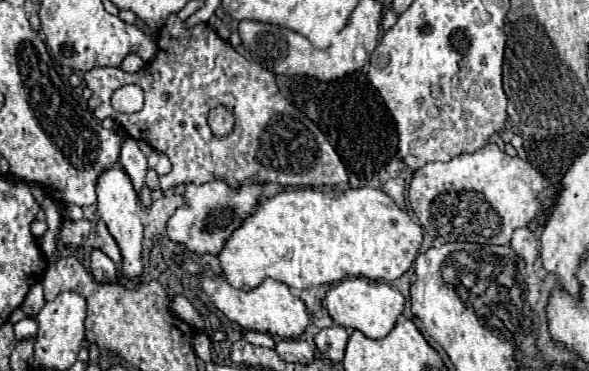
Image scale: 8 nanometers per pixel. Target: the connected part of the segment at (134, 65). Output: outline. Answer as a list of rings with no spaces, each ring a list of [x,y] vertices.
[[[127,55],[121,63],[121,69],[127,73],[137,73],[141,67],[143,67],[143,61],[137,55]]]

